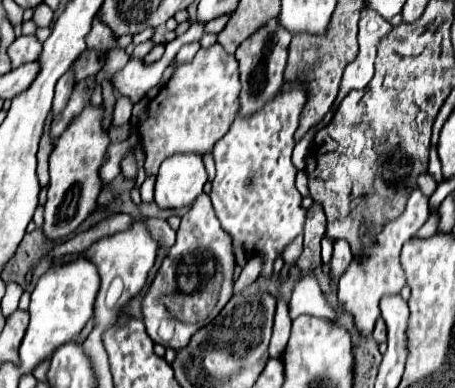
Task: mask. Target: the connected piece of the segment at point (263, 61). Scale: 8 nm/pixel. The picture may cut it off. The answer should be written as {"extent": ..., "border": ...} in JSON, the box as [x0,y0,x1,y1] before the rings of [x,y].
{"extent":[237,17,291,115],"border":[[[277,17],[269,19],[269,23],[265,23],[263,27],[259,27],[259,31],[255,31],[255,35],[251,35],[251,39],[245,39],[239,47],[237,47],[237,61],[239,61],[239,71],[241,71],[241,111],[239,115],[251,115],[253,111],[257,111],[259,107],[263,107],[269,99],[273,99],[281,85],[283,85],[283,71],[285,71],[285,63],[287,63],[287,47],[291,41],[291,33],[285,27],[279,27]]]}

